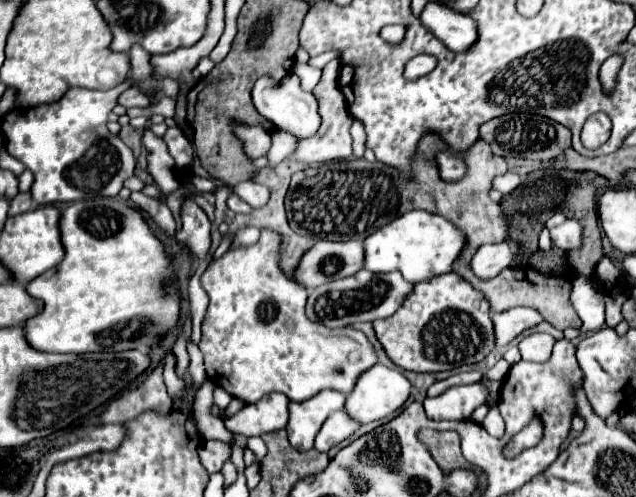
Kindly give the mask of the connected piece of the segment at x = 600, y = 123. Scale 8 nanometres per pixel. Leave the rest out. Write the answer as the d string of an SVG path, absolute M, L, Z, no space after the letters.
M605 113L592 115L585 122L582 132L582 144L587 147L600 147L610 137L612 124Z

